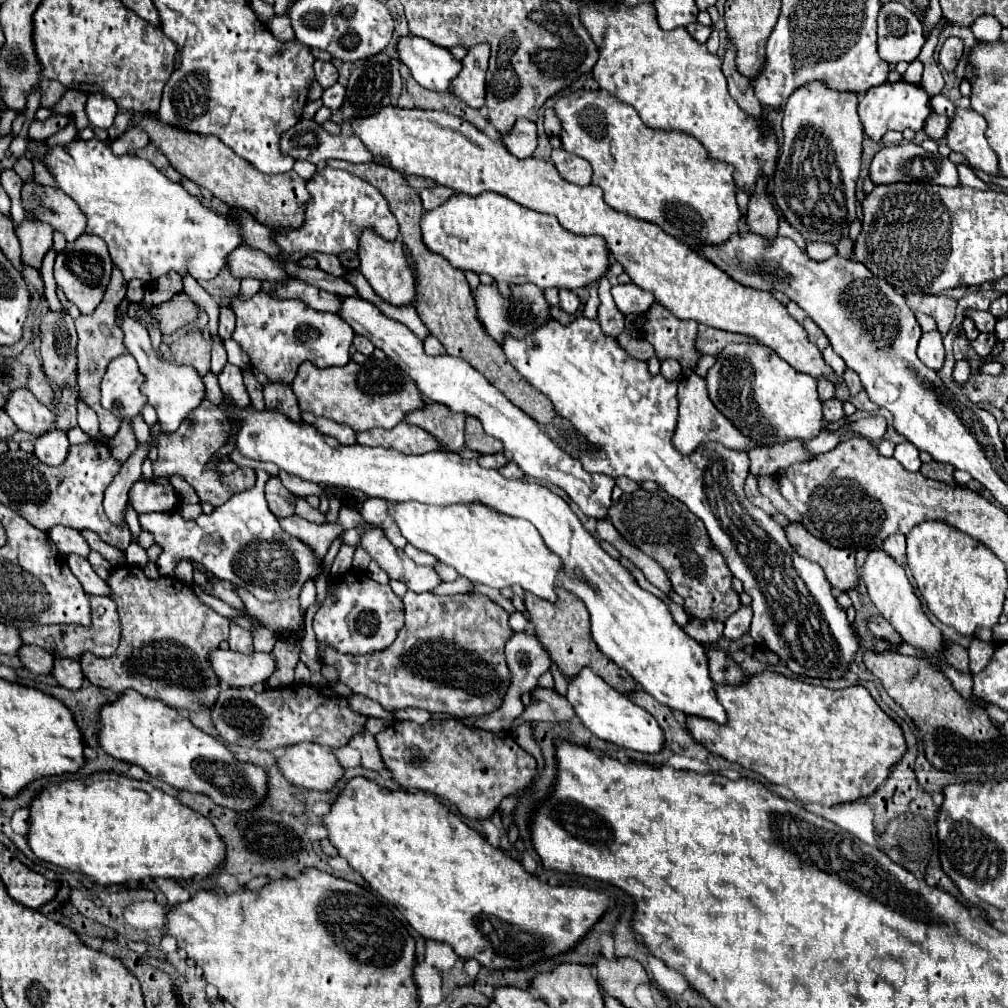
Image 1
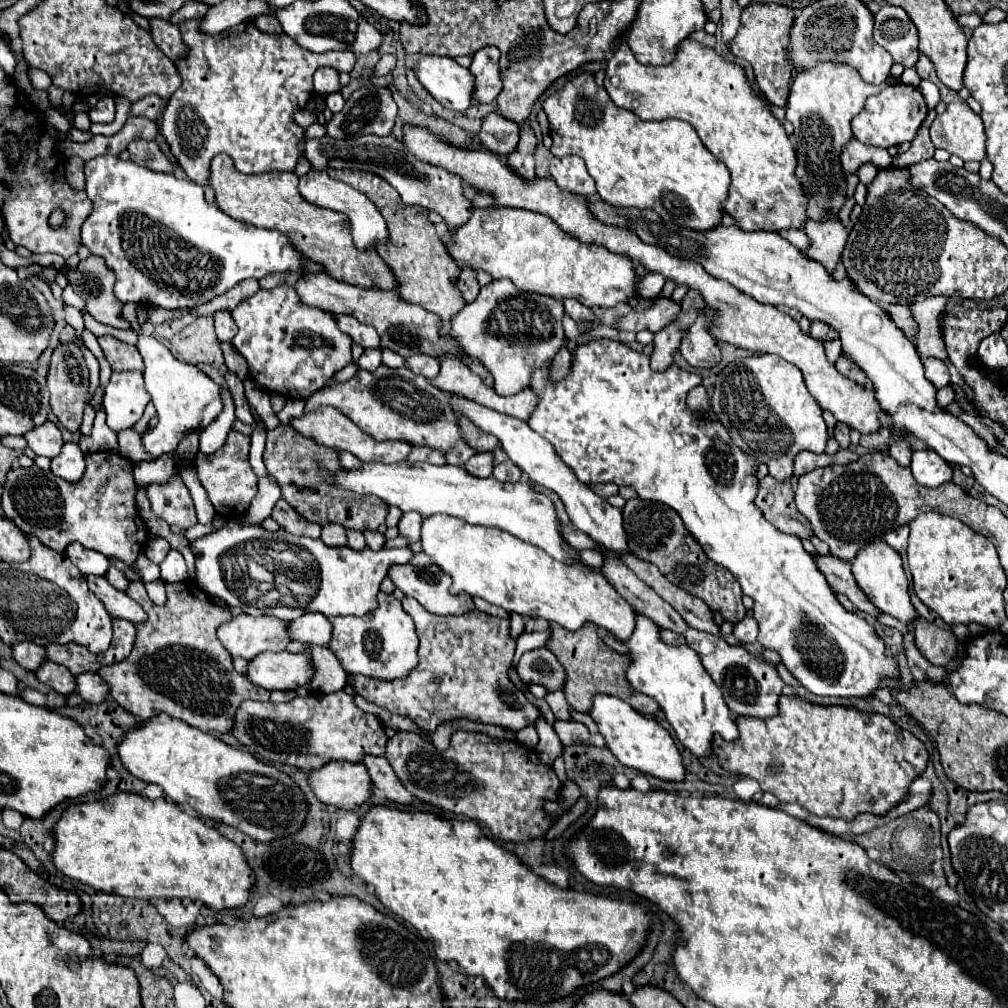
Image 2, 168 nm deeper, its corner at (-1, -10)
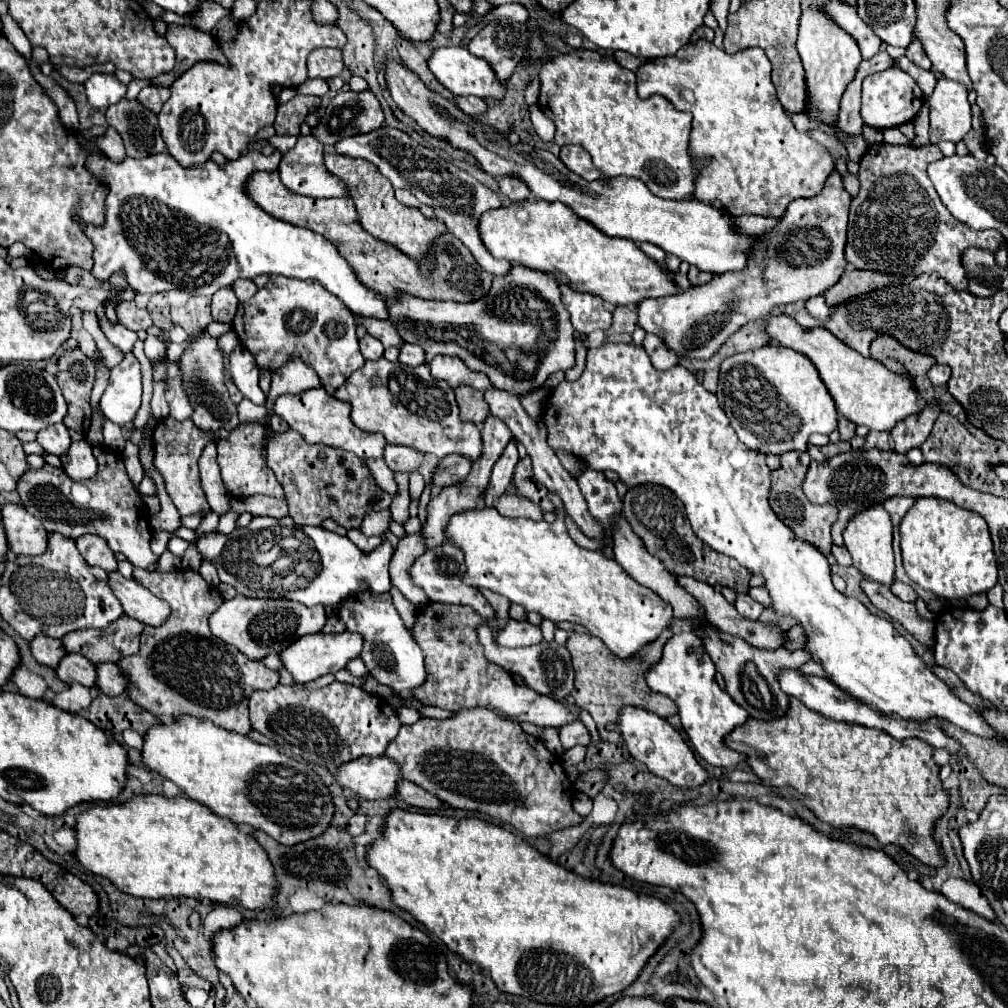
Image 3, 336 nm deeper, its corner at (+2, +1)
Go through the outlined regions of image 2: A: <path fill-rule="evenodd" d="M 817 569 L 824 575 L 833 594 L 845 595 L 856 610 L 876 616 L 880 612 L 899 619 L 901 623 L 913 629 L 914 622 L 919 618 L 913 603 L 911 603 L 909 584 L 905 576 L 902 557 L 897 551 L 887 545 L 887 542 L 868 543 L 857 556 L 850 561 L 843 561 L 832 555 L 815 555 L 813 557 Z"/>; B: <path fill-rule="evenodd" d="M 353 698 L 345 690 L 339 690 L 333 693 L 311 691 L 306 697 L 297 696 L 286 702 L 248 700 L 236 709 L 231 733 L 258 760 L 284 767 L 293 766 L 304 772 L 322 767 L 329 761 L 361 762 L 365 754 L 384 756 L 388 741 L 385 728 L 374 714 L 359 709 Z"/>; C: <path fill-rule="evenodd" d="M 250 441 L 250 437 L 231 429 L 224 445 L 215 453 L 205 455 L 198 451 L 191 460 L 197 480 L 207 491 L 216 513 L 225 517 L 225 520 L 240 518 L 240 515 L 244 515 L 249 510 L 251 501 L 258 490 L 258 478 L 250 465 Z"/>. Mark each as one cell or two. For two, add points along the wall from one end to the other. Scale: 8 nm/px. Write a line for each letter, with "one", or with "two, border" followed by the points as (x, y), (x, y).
A: two, border (852, 562), (851, 572), (856, 584), (879, 612)
B: one
C: one

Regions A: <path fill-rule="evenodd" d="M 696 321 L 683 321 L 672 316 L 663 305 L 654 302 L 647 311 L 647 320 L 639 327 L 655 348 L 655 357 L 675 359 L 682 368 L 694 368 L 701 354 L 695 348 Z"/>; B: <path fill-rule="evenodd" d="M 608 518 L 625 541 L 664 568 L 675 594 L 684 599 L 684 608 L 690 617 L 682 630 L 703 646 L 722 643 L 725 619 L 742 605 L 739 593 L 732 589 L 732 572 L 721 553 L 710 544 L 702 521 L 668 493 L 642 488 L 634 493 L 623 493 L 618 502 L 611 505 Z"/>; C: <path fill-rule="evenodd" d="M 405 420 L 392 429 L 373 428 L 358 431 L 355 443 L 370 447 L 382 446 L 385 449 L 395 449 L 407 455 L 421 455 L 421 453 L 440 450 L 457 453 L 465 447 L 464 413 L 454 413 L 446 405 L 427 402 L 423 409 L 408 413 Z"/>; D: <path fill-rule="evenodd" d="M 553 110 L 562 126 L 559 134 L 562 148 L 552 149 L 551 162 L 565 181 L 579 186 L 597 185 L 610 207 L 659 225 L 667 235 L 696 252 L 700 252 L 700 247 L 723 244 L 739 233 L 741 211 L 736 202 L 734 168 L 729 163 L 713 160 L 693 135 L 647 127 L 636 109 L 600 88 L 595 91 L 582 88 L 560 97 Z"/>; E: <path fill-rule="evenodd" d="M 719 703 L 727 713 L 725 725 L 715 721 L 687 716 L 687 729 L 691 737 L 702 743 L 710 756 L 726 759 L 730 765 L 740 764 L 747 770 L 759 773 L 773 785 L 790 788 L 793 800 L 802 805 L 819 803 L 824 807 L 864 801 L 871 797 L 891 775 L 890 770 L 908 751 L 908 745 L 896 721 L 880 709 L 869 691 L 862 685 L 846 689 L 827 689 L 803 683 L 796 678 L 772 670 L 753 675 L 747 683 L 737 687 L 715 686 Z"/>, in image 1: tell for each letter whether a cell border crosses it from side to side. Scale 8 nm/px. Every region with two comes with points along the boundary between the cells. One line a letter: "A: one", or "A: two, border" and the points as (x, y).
A: one
B: two, border (690, 618), (706, 619), (709, 617), (724, 622)
C: two, border (406, 421), (408, 420), (412, 424), (423, 428), (439, 443), (442, 449)
D: two, border (562, 148), (567, 152), (582, 156), (589, 163), (592, 169), (591, 183)
E: one

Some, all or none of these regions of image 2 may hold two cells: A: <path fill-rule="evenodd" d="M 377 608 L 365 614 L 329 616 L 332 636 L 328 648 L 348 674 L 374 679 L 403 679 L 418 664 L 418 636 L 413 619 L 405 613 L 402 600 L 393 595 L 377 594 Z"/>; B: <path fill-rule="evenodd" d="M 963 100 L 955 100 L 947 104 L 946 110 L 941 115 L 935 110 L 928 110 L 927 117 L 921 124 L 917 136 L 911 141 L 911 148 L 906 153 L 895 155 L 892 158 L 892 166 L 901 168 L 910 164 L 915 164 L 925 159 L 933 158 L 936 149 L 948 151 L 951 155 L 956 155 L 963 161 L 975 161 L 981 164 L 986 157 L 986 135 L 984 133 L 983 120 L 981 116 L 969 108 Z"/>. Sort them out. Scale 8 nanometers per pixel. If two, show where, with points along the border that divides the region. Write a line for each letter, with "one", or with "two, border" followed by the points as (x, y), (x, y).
A: one
B: two, border (936, 114), (929, 127), (930, 141), (936, 148)

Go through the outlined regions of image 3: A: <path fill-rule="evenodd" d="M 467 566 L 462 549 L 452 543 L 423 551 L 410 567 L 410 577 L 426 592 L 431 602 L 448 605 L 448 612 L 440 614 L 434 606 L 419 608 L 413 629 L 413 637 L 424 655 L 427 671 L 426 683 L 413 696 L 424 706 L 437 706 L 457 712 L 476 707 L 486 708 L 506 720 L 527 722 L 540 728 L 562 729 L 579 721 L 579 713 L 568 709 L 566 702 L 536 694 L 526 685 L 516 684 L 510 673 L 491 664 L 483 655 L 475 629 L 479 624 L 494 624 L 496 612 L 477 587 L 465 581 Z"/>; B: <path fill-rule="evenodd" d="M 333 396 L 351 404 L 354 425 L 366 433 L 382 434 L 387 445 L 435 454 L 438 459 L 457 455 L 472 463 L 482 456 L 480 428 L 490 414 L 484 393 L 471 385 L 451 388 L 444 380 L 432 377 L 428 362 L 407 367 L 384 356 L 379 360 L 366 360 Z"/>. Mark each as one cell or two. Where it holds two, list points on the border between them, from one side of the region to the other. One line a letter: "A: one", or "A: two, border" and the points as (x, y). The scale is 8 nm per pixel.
A: two, border (448, 605), (469, 605), (487, 622)
B: two, border (454, 389), (454, 398), (459, 409), (460, 418), (472, 421), (479, 428)

